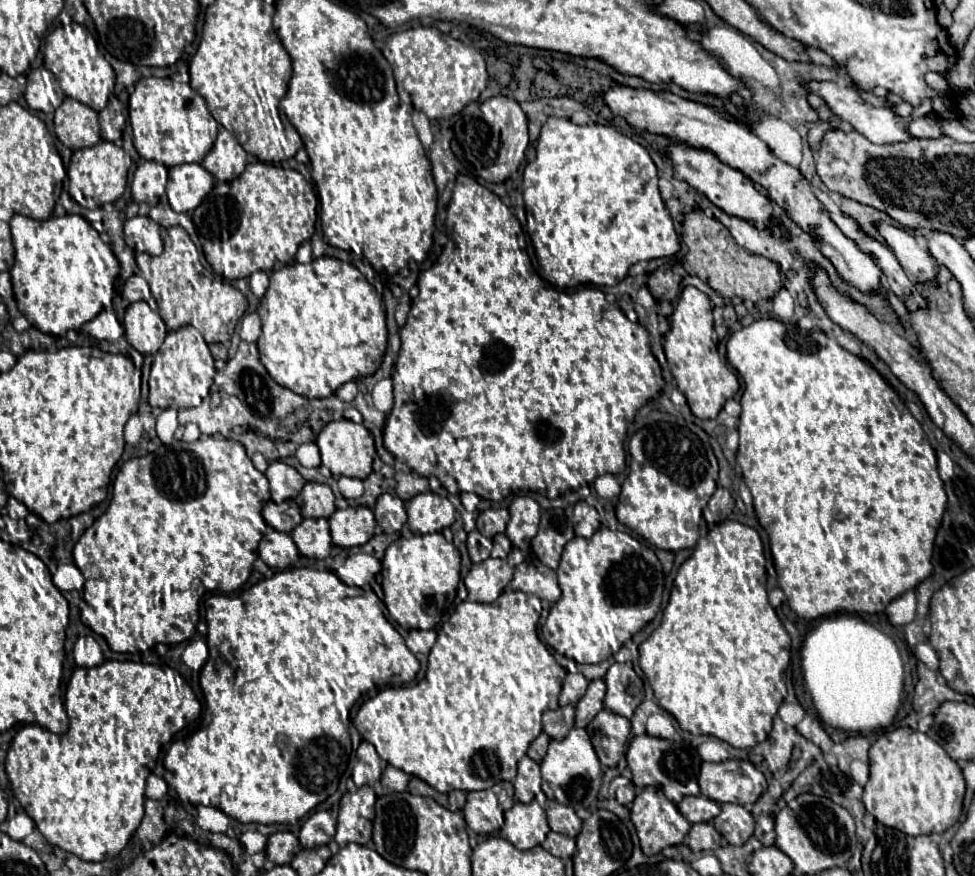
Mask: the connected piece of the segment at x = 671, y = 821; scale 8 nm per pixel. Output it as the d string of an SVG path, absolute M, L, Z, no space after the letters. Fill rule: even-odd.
M649 786L649 788L645 788L643 792L637 794L635 802L631 804L631 820L635 824L635 830L637 830L637 836L639 836L639 842L641 842L641 850L647 856L655 856L661 850L665 850L667 846L683 844L683 840L685 840L685 836L691 828L691 824L683 818L683 814L677 810L677 806L671 804L663 796L663 792L655 786Z

